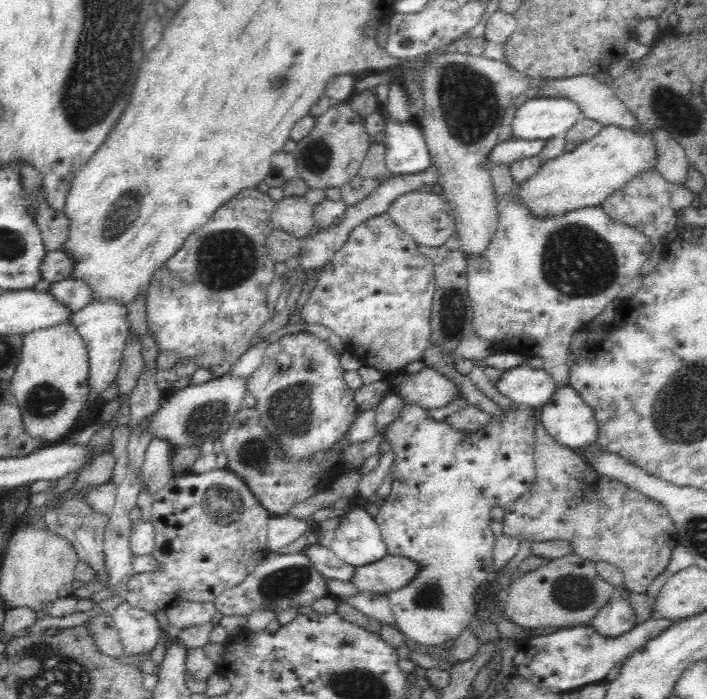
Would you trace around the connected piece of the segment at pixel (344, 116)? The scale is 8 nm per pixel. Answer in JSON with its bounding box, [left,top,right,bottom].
[292,102,371,191]

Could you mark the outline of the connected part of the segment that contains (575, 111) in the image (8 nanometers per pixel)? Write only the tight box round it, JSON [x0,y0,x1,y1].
[512,97,584,141]

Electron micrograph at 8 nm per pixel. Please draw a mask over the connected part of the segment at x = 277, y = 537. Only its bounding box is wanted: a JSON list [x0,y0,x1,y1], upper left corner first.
[265,515,317,552]

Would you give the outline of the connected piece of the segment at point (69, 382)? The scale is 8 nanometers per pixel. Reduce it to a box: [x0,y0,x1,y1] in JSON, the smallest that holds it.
[11,321,88,446]

